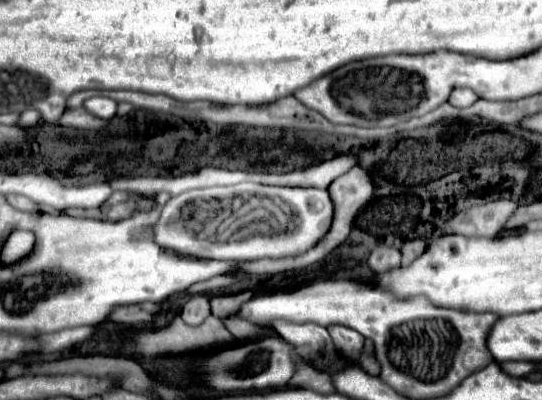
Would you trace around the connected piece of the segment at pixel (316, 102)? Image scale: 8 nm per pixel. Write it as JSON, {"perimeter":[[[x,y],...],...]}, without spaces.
{"perimeter":[[[330,72],[322,78],[314,80],[312,84],[296,90],[294,98],[298,98],[302,104],[310,106],[310,110],[320,112],[324,118],[328,118],[334,124],[358,122],[358,118],[354,118],[354,114],[350,114],[350,110],[342,110],[342,106],[338,106],[338,102],[334,102],[334,94],[330,94],[330,90],[334,90],[334,82],[338,82],[338,74]]]}

